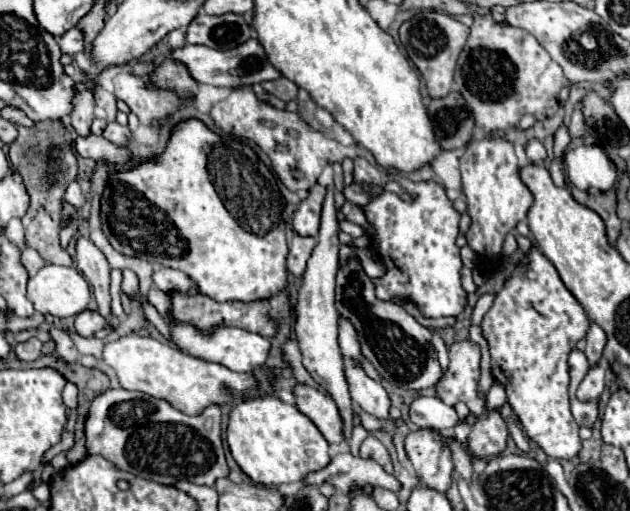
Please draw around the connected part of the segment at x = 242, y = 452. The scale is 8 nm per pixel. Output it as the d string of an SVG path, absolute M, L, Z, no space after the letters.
M276 396L238 400L230 412L226 440L238 466L254 482L266 486L300 482L308 472L322 470L330 464L328 442L322 432L294 404L286 404Z

